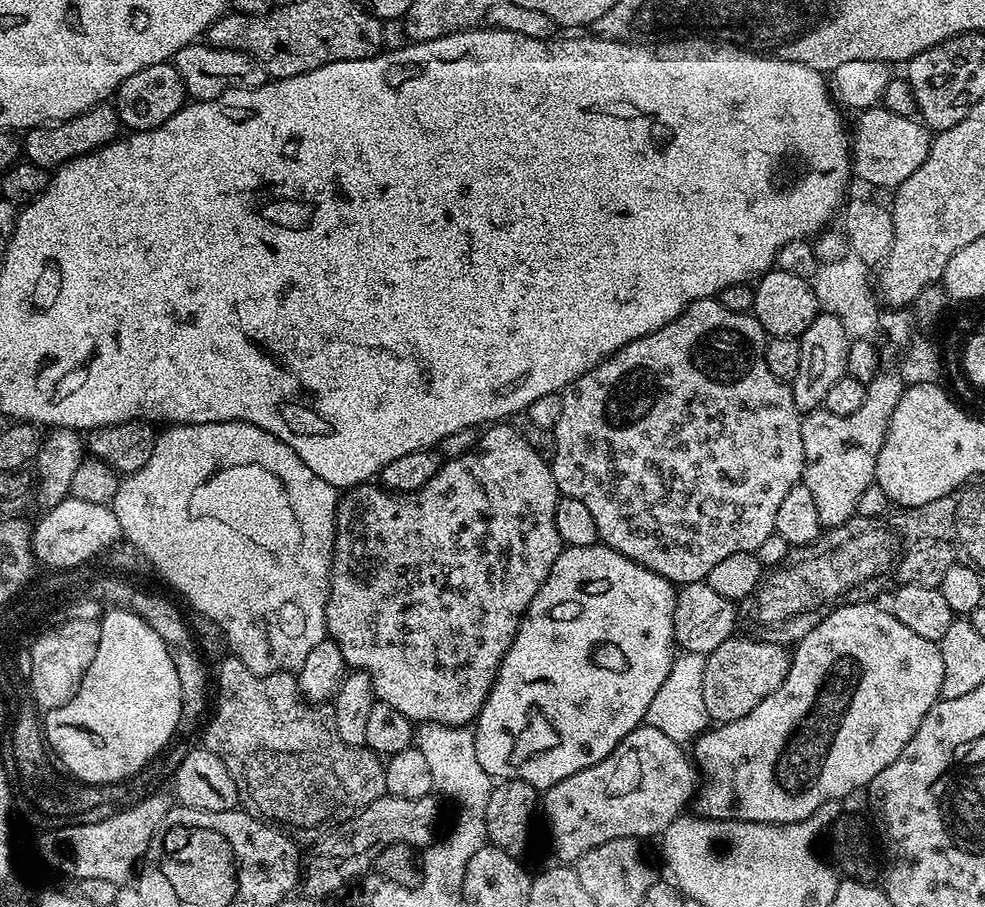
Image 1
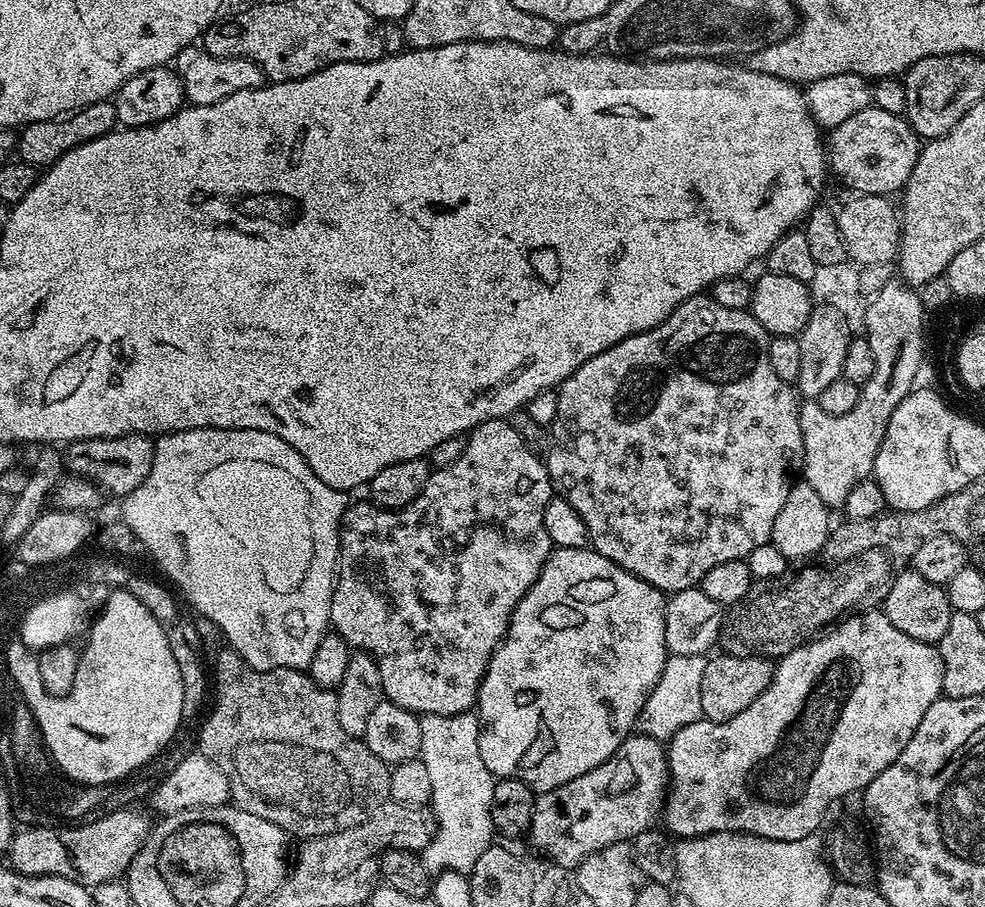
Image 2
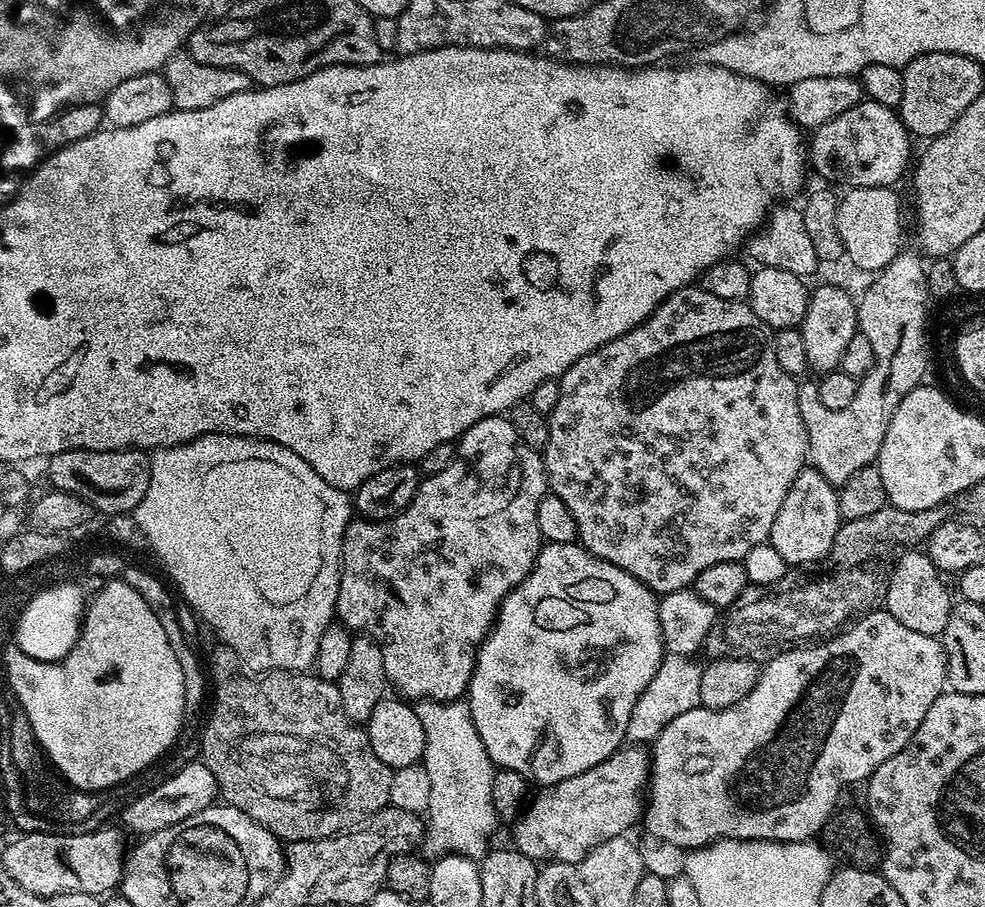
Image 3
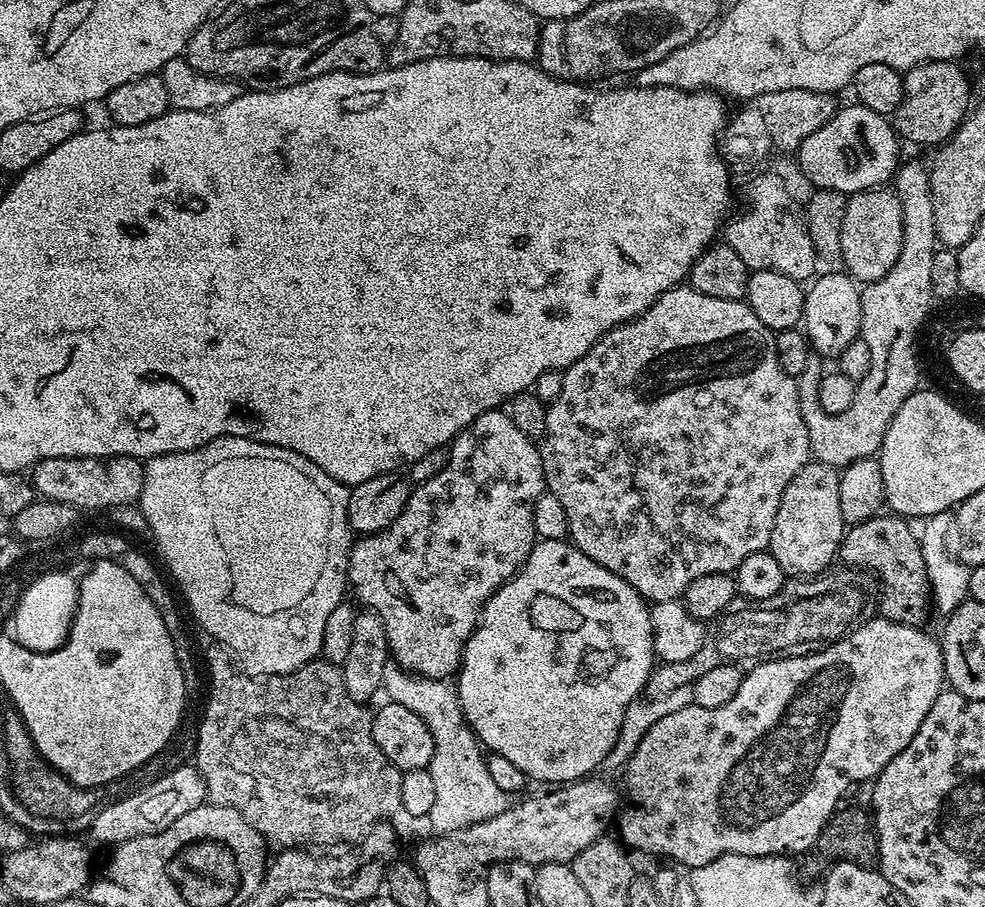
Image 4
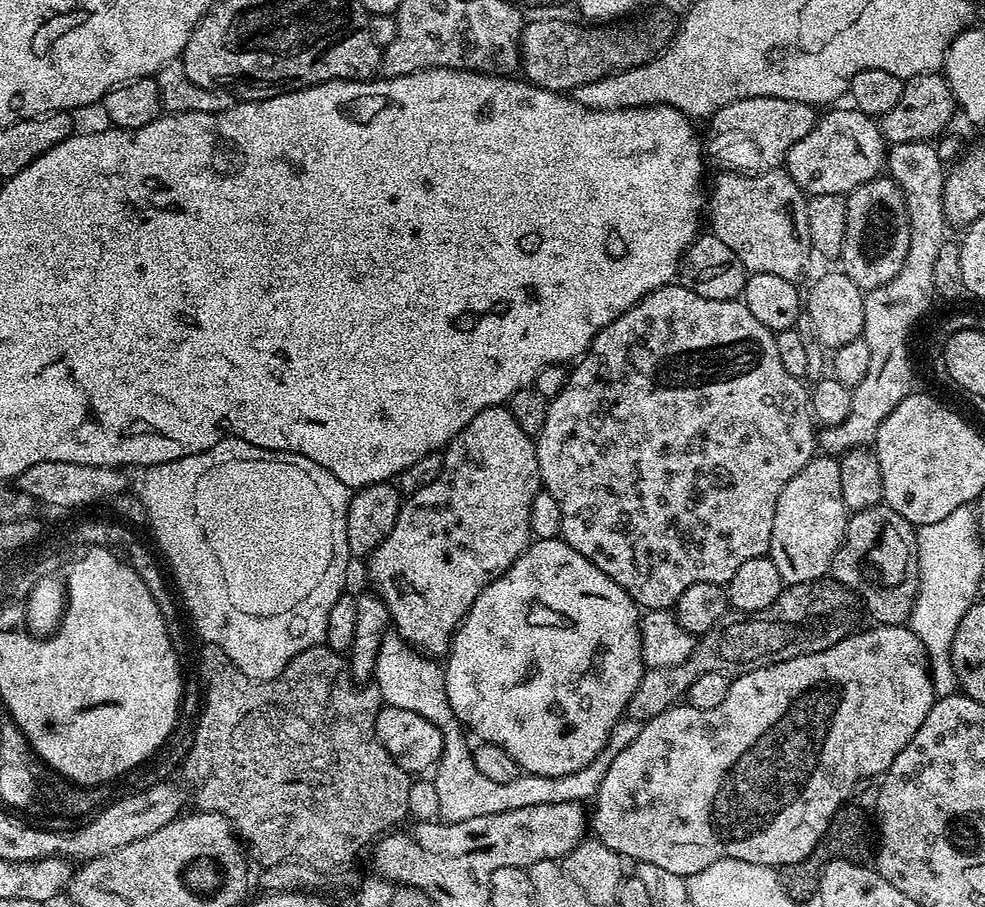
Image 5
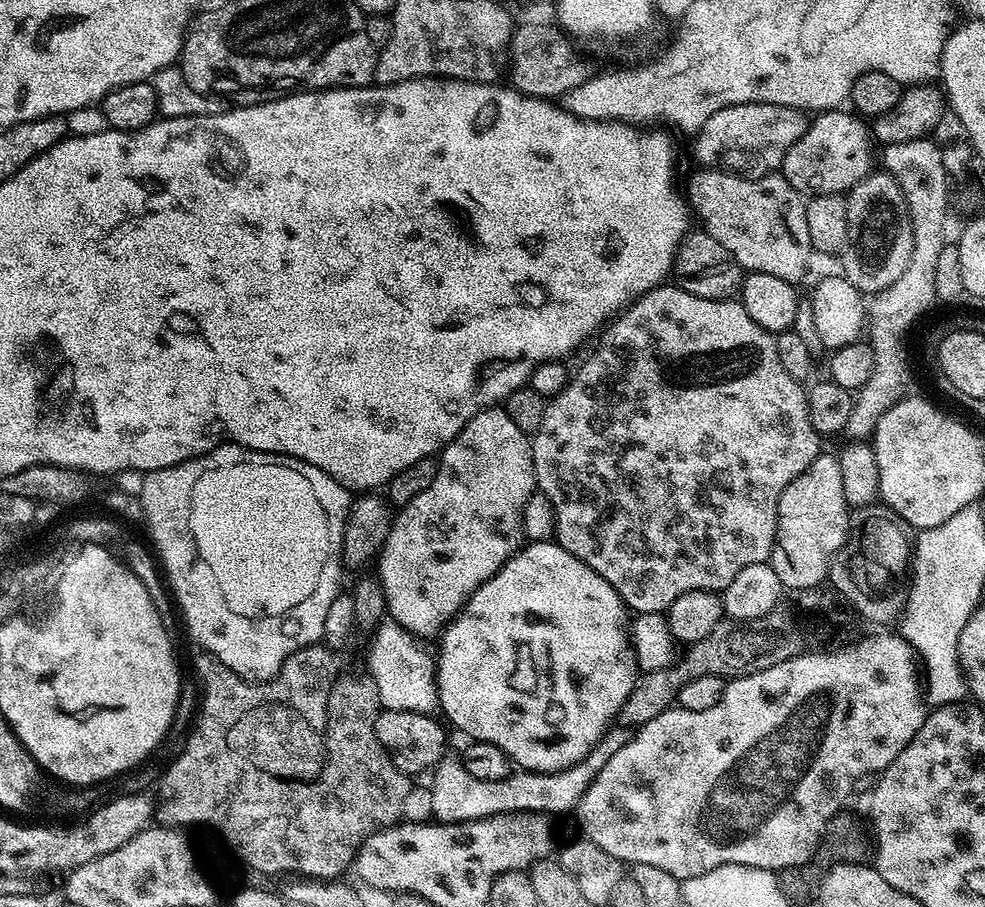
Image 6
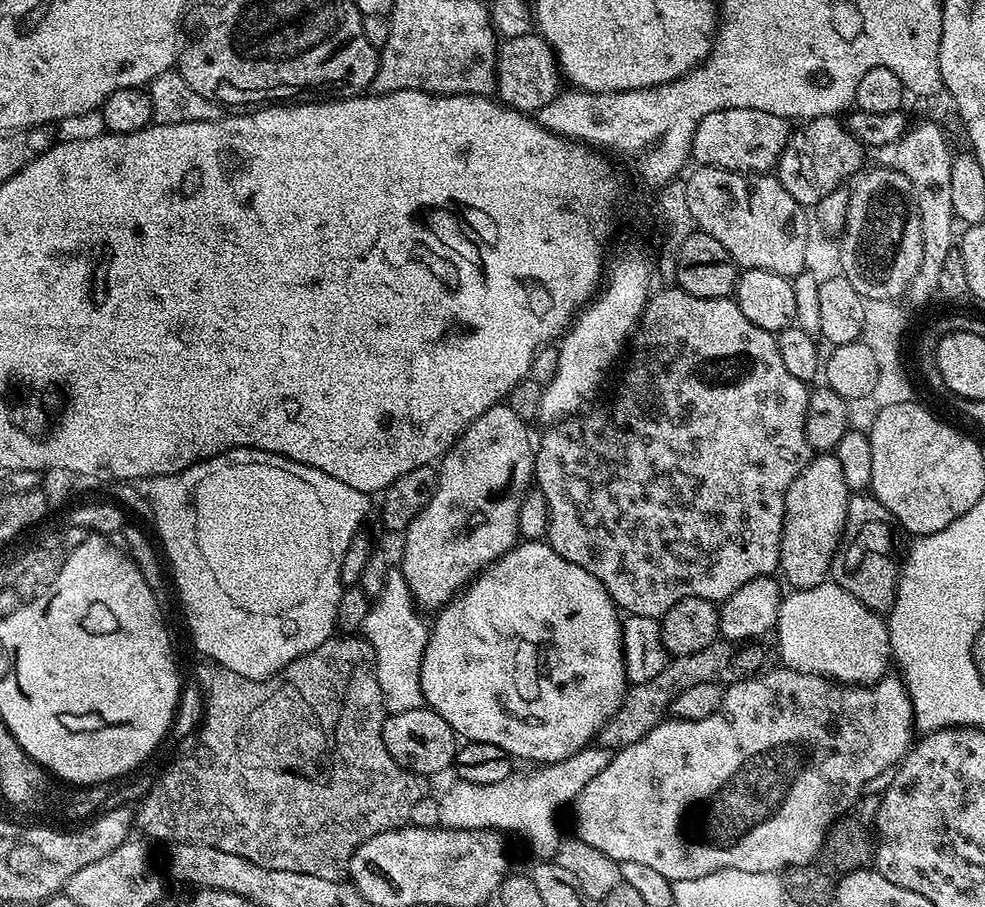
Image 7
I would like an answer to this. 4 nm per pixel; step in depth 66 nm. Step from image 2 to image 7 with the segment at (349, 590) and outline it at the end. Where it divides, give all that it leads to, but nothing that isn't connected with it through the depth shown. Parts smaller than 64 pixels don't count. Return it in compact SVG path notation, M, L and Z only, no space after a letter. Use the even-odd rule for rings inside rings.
M501 402L495 404L490 410L486 410L478 418L474 418L474 422L470 422L470 426L452 443L452 447L444 453L442 459L439 461L436 489L430 498L430 502L413 518L410 526L405 528L402 533L402 539L404 539L404 557L401 558L400 564L398 564L398 570L404 575L406 582L410 586L410 594L416 602L417 609L425 610L424 608L432 608L431 610L439 610L443 608L445 604L449 604L452 601L453 596L467 588L488 565L495 564L511 548L516 547L520 540L520 531L518 530L520 502L534 480L534 436L532 440L531 434L528 433L528 428L529 425L526 421L518 418L518 414L514 414L514 410L510 410L507 403Z

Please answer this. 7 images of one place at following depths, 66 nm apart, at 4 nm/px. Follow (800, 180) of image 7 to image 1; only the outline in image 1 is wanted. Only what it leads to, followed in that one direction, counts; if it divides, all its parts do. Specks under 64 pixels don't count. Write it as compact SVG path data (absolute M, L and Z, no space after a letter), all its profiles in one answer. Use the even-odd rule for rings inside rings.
M873 106L861 111L860 125L850 140L850 168L860 180L873 184L876 188L899 188L922 162L926 162L932 149L933 133L919 119L911 116L890 114L882 106Z

